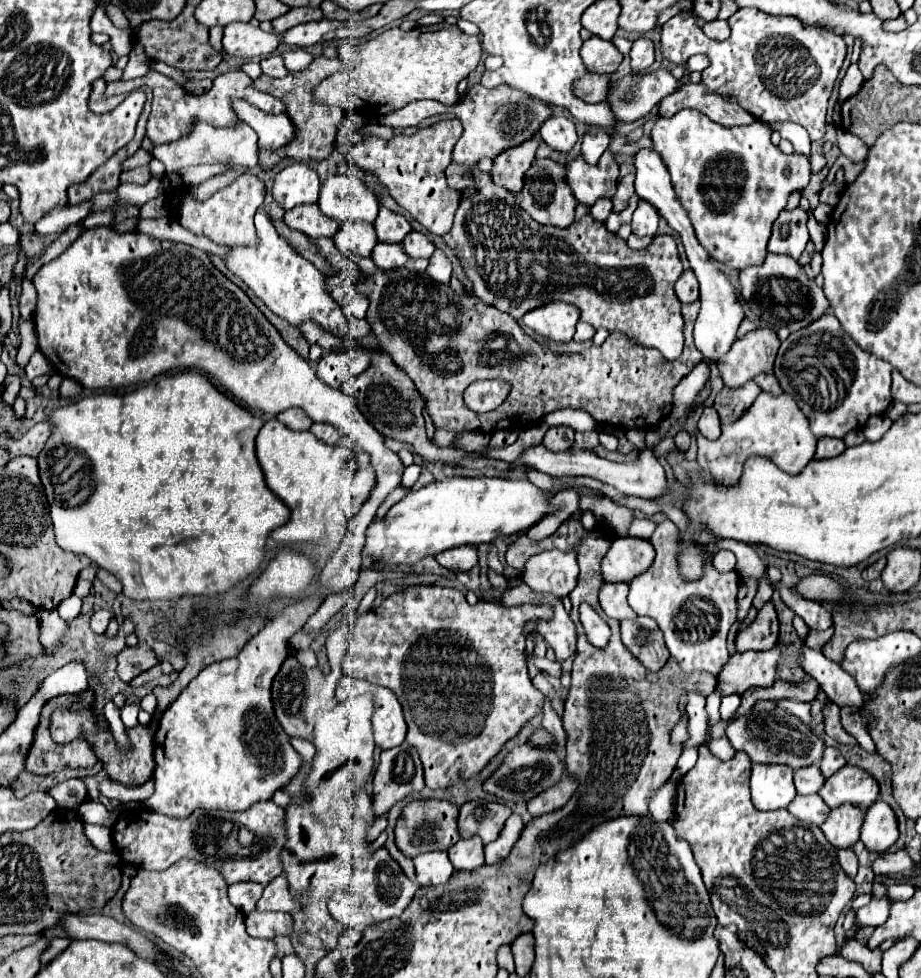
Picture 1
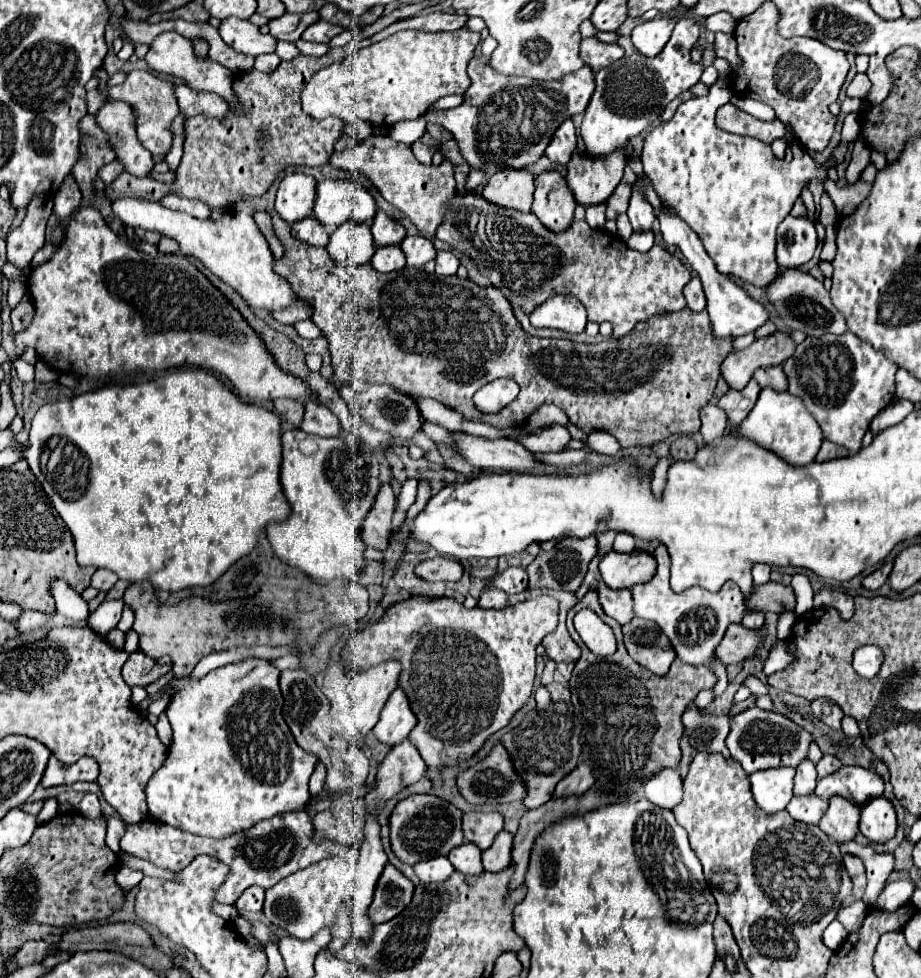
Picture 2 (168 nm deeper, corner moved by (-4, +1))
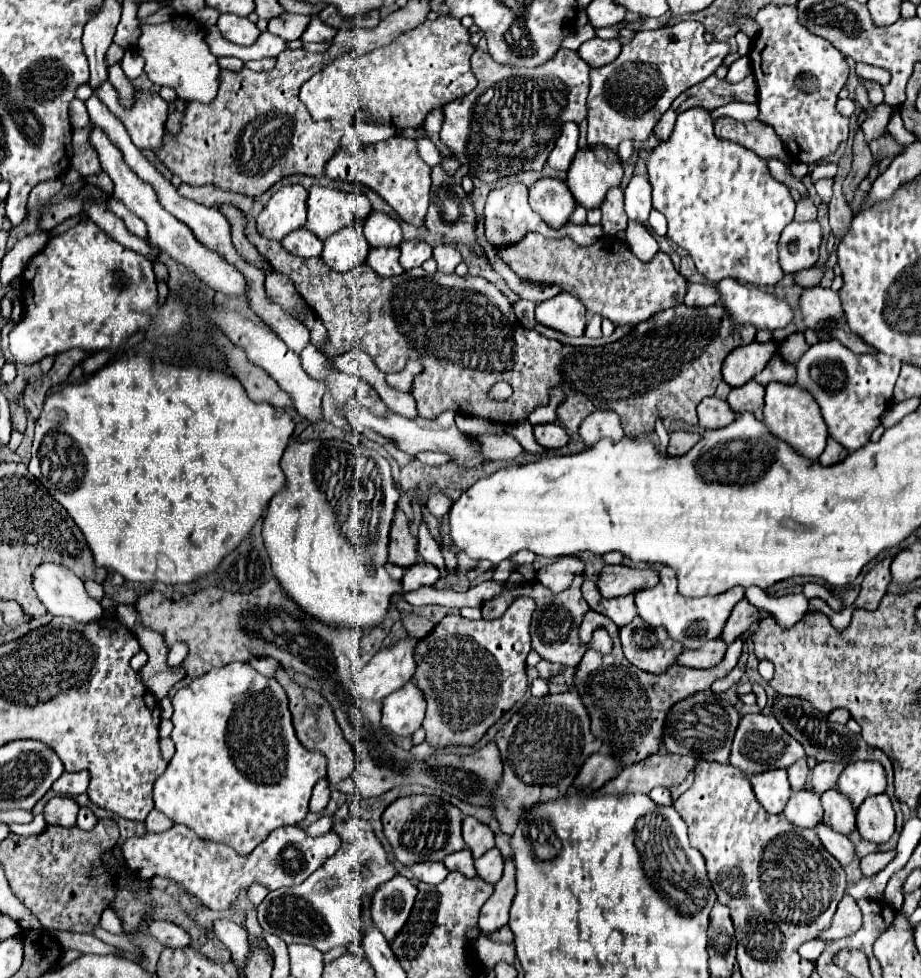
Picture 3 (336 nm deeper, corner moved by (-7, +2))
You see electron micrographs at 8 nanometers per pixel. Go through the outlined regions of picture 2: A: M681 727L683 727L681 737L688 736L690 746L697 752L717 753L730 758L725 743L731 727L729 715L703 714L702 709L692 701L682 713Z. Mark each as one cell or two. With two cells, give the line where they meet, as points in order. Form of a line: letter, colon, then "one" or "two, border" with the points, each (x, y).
A: one

